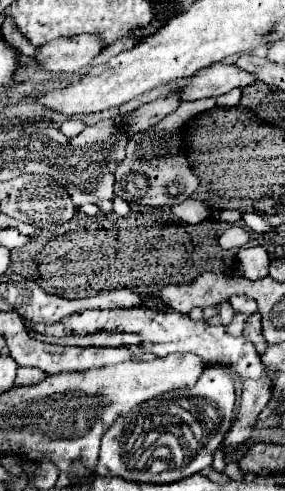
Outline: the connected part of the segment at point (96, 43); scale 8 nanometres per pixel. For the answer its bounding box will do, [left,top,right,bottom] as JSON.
[34,35,102,73]

